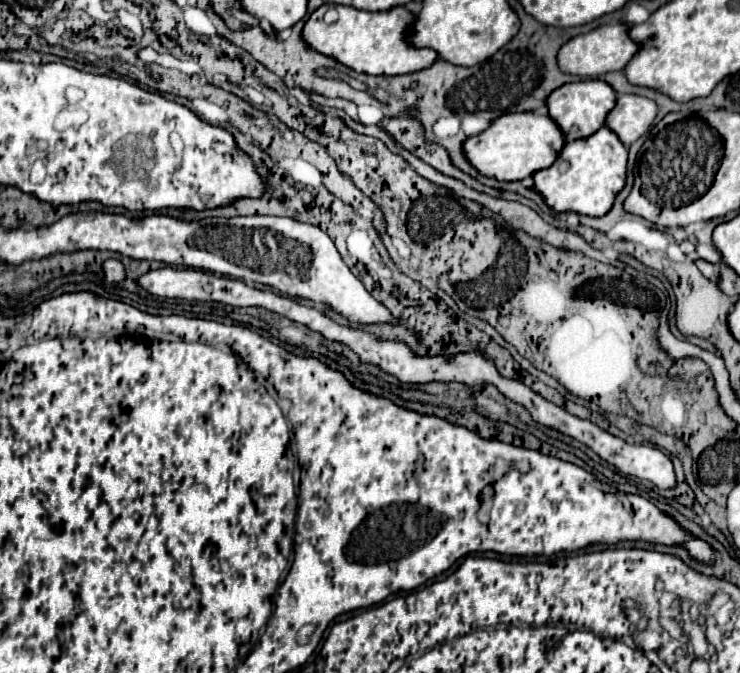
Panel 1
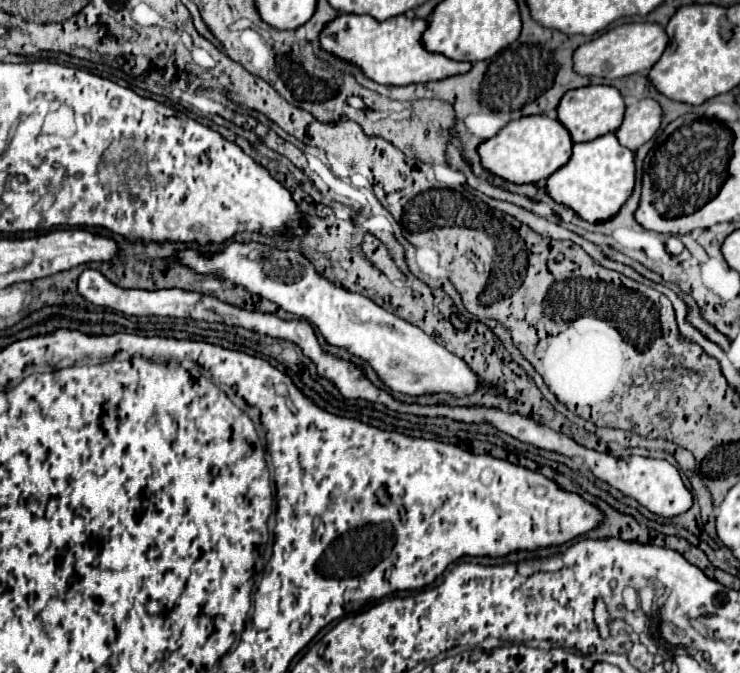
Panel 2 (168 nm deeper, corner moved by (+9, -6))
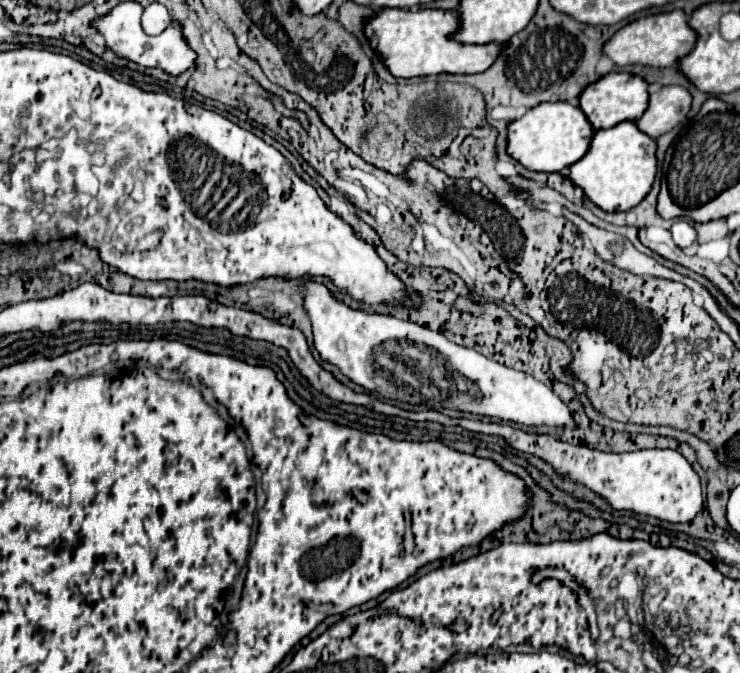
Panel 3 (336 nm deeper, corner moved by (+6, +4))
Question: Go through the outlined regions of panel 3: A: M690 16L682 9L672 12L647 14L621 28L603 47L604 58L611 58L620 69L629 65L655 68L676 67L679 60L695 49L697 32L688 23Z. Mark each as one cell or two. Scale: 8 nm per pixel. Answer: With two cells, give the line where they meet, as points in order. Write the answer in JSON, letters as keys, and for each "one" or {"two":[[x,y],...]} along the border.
{"A":"one"}

